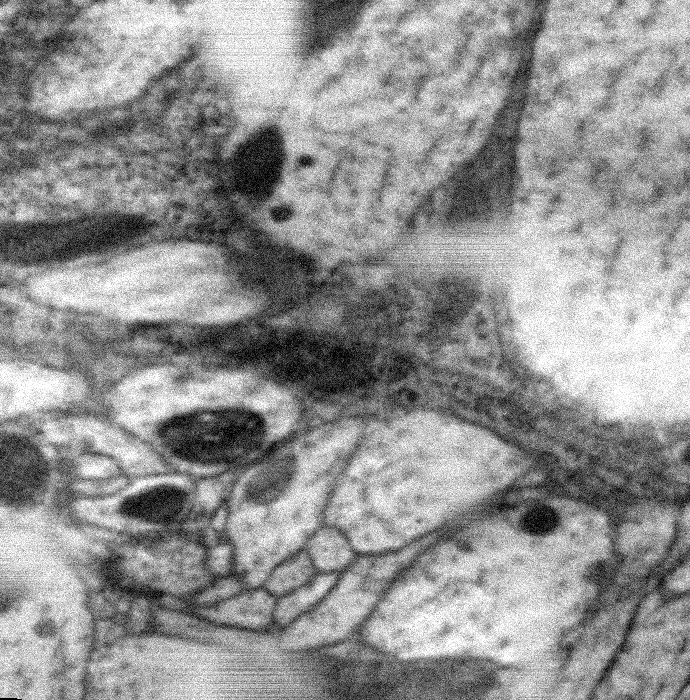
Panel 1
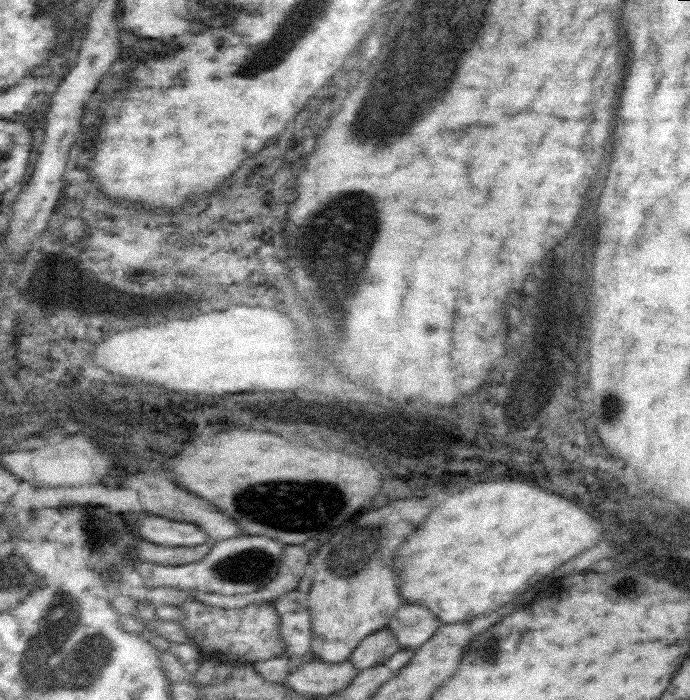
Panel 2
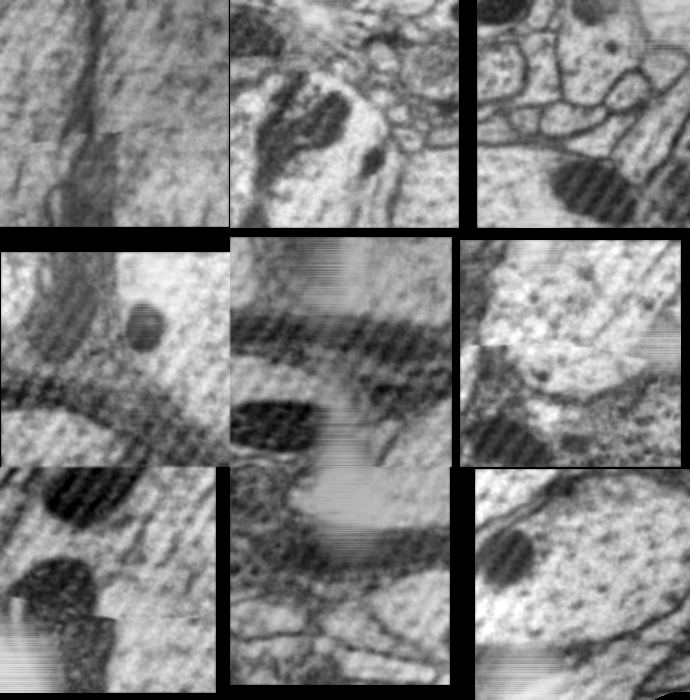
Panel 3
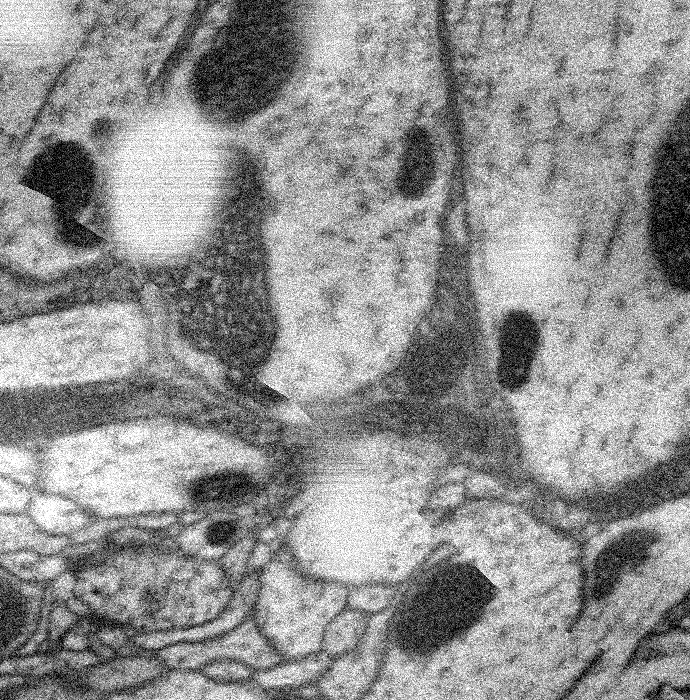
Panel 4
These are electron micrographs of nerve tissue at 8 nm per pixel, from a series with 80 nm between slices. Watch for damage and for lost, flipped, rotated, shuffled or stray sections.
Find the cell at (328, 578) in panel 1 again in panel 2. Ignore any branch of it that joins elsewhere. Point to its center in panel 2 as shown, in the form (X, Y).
(367, 683)

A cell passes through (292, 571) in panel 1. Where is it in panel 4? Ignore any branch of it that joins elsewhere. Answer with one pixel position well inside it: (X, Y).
(342, 635)

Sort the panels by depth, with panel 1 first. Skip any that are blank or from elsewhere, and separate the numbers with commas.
1, 2, 3, 4

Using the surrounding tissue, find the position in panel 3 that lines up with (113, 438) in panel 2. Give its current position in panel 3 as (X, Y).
(330, 582)

